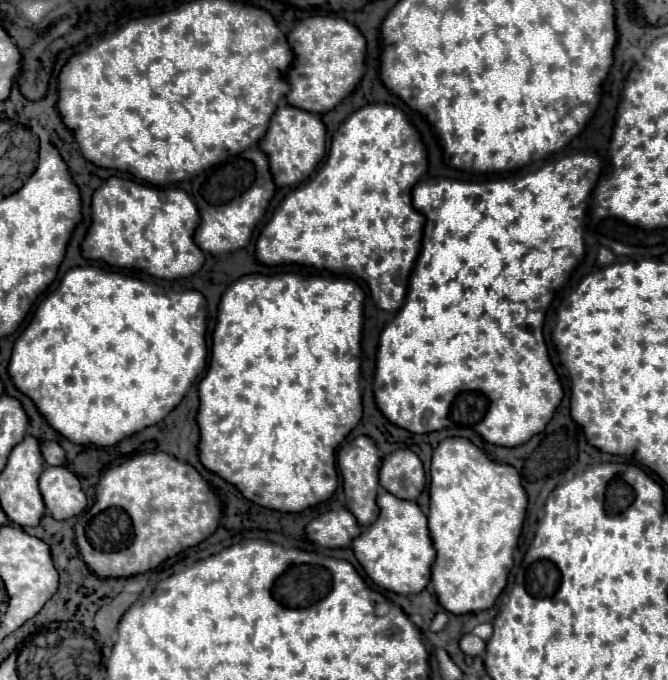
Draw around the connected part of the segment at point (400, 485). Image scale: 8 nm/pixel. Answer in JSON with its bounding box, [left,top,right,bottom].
[380,449,426,499]

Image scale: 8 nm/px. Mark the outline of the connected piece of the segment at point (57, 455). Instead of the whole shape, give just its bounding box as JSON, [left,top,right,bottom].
[42,441,66,465]

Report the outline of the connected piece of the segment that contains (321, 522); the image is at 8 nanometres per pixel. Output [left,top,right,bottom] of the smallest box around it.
[306,509,360,547]

